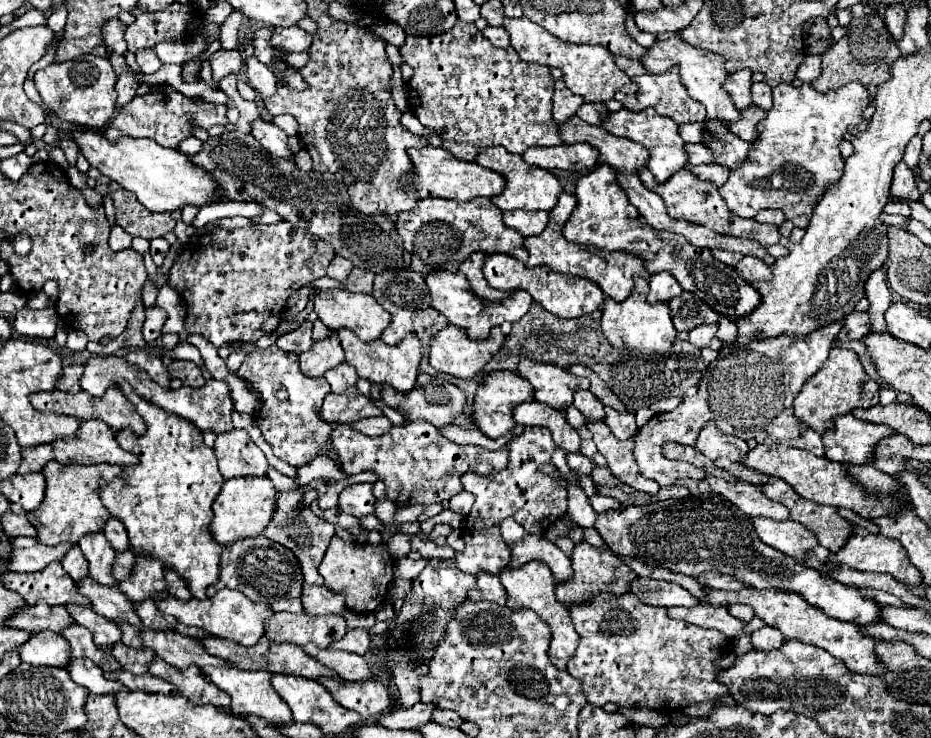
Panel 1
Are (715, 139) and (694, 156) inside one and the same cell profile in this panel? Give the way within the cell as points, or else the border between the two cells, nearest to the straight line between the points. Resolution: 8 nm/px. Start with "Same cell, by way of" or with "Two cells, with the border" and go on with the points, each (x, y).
Two cells, with the border (704, 143), (705, 146), (708, 146), (710, 148), (710, 151), (713, 151), (716, 163)

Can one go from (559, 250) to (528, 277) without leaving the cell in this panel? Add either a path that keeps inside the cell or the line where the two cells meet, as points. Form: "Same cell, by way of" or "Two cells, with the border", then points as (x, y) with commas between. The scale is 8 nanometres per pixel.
Two cells, with the border (526, 263), (530, 267), (543, 265), (559, 274), (586, 278), (598, 284), (606, 297)

